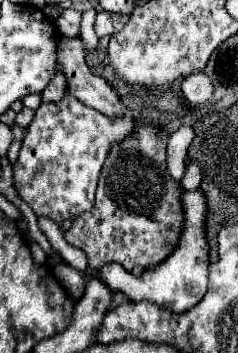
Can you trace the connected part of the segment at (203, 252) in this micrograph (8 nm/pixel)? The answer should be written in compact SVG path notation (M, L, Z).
M196 189L196 191L184 193L184 213L186 213L186 221L184 221L184 231L182 231L180 243L174 249L174 253L166 261L162 261L162 265L158 265L154 269L146 269L142 273L142 277L134 277L132 273L122 269L122 265L112 263L100 271L102 281L110 289L128 295L132 301L152 301L164 309L170 309L172 313L184 313L184 311L192 309L206 295L208 265L210 265L208 241L206 241L206 231L204 231L208 209L206 209L206 197L202 191Z

